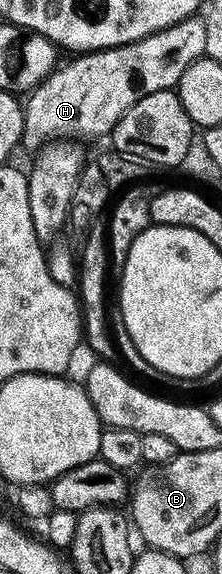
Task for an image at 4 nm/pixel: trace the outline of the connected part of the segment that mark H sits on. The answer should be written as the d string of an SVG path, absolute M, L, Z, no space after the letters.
M193 16L170 28L158 31L148 38L140 39L136 43L128 43L122 47L105 48L98 52L81 53L73 57L68 64L59 65L38 87L34 89L25 101L23 112L25 126L22 131L23 149L39 151L45 145L57 141L59 138L72 140L80 135L84 138L98 138L111 135L116 122L131 109L140 99L148 94L171 91L178 85L184 70L192 62L201 59L205 50L205 26L199 17Z

